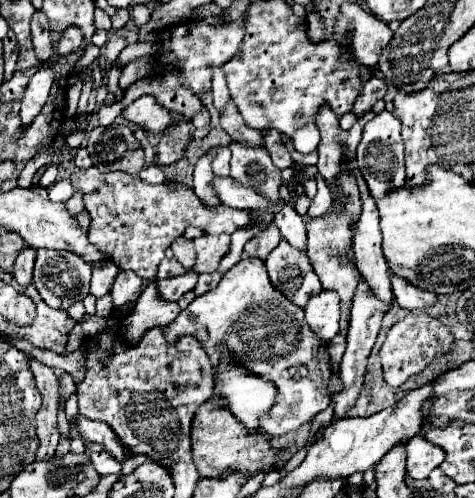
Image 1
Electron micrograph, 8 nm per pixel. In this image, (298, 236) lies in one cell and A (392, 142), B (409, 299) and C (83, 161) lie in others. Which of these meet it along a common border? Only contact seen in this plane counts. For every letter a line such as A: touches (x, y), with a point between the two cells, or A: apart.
A: apart
B: apart
C: apart

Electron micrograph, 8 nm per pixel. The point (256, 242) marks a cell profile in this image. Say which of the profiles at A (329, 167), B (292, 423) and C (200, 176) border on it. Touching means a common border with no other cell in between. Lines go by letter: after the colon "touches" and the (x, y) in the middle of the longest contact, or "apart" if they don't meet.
A: apart
B: touches (255, 258)
C: apart

